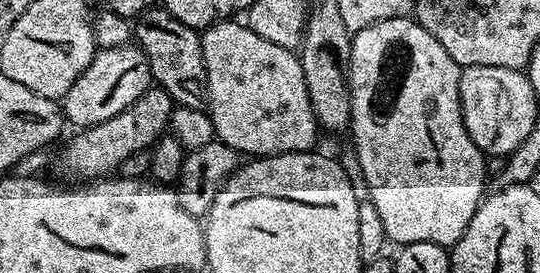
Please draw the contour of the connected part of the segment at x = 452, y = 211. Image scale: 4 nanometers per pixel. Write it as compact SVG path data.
M415 17L391 18L390 20L378 20L378 24L370 24L366 28L355 31L352 35L352 47L350 48L350 68L348 69L348 87L352 93L352 134L351 145L354 147L357 158L362 164L362 170L366 176L366 184L369 185L370 200L374 208L378 208L378 216L382 216L382 228L386 228L388 242L409 246L415 242L429 242L445 248L456 245L456 241L466 232L474 212L480 207L485 197L484 178L486 179L486 155L475 146L467 131L463 118L463 106L459 96L459 78L461 74L459 64L450 60L450 52L422 28L422 24Z

